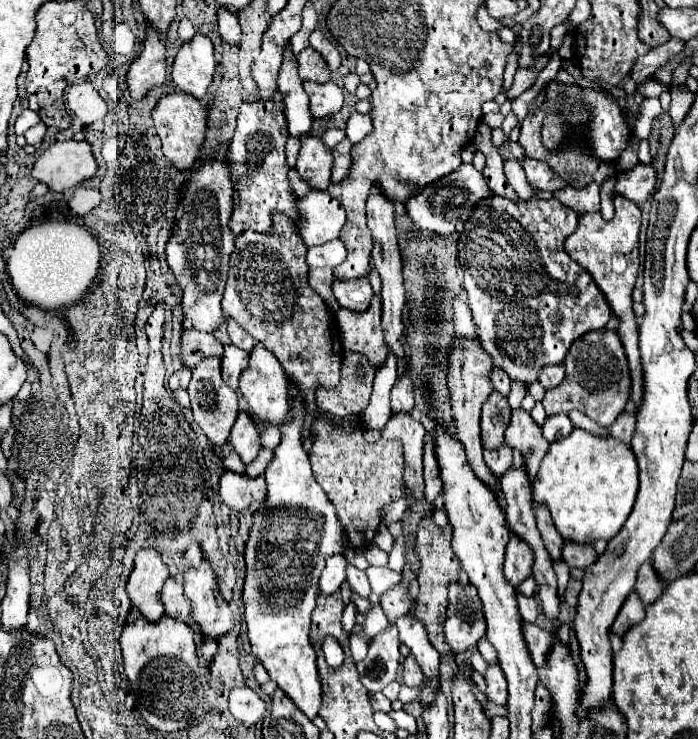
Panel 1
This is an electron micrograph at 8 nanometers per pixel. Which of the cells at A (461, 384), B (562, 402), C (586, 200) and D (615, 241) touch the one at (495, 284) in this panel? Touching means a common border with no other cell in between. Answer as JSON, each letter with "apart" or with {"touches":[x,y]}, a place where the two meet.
{"A":{"touches":[486,352]},"B":{"touches":[569,349]},"C":{"touches":[565,205]},"D":{"touches":[584,268]}}

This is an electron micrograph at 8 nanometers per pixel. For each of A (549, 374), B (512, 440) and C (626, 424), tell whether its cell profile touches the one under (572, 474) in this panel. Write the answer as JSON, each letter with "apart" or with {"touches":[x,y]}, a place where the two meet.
{"A":"apart","B":{"touches":[541,461]},"C":{"touches":[618,440]}}

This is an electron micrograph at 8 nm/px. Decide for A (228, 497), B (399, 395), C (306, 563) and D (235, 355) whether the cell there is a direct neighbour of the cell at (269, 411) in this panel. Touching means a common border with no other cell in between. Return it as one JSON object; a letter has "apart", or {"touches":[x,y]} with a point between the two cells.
{"A":"apart","B":"apart","C":{"touches":[288,392]},"D":{"touches":[242,371]}}

